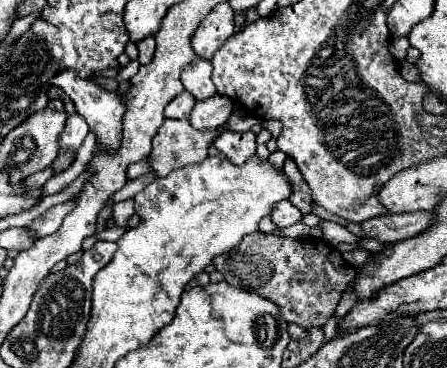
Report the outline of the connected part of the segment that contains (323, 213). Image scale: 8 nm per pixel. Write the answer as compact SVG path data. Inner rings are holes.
M315 203L312 207L312 213L316 214L317 216L319 216L323 220L329 220L332 222L336 222L342 226L347 225L347 221L345 219L342 219L341 217L338 217L337 215L334 215L334 214L326 211L324 208L316 205Z

